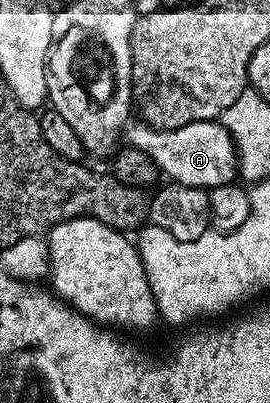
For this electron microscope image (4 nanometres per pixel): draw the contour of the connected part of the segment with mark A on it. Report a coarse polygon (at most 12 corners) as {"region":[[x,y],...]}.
{"region":[[219,121],[127,127],[165,179],[203,190],[237,177]]}

